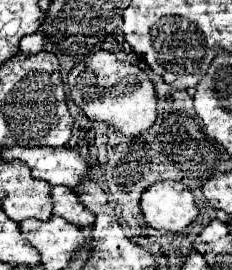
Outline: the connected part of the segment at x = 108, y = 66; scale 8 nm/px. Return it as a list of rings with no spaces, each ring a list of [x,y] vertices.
[[[99,50],[73,66],[69,72],[69,94],[87,118],[101,120],[107,126],[111,124],[127,138],[135,138],[149,130],[157,118],[157,94],[153,82],[141,68],[129,62],[119,62],[115,54],[107,50]]]

